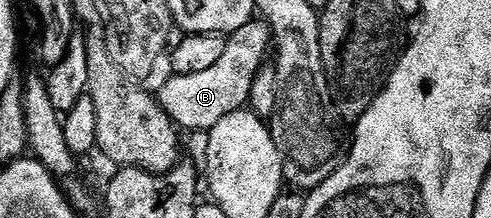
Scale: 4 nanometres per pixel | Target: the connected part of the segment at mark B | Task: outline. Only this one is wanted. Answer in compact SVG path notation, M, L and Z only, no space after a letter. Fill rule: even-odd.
M261 19L240 26L240 30L229 33L224 55L208 70L183 76L171 75L170 81L156 92L158 103L179 129L191 128L194 132L205 133L220 118L247 107L256 74L267 63L266 51L272 48L270 28Z

